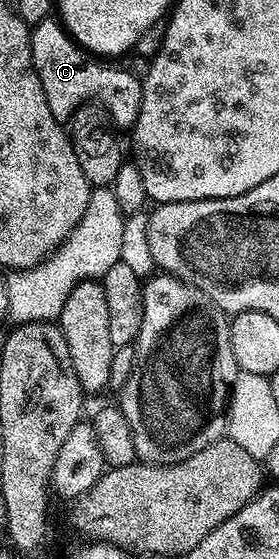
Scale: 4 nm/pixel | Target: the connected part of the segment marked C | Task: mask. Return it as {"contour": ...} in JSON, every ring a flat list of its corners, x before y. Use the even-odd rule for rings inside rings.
{"contour":[[57,18,40,20,32,25,29,41,33,65,39,74,39,82,43,82,43,94,47,94,47,106,51,106,51,114,55,114,57,120,68,121,78,108,92,102,100,104,109,113,110,121,118,129,132,129,141,109,141,80,138,77,116,66,109,65,108,68,104,59,82,48]]}

